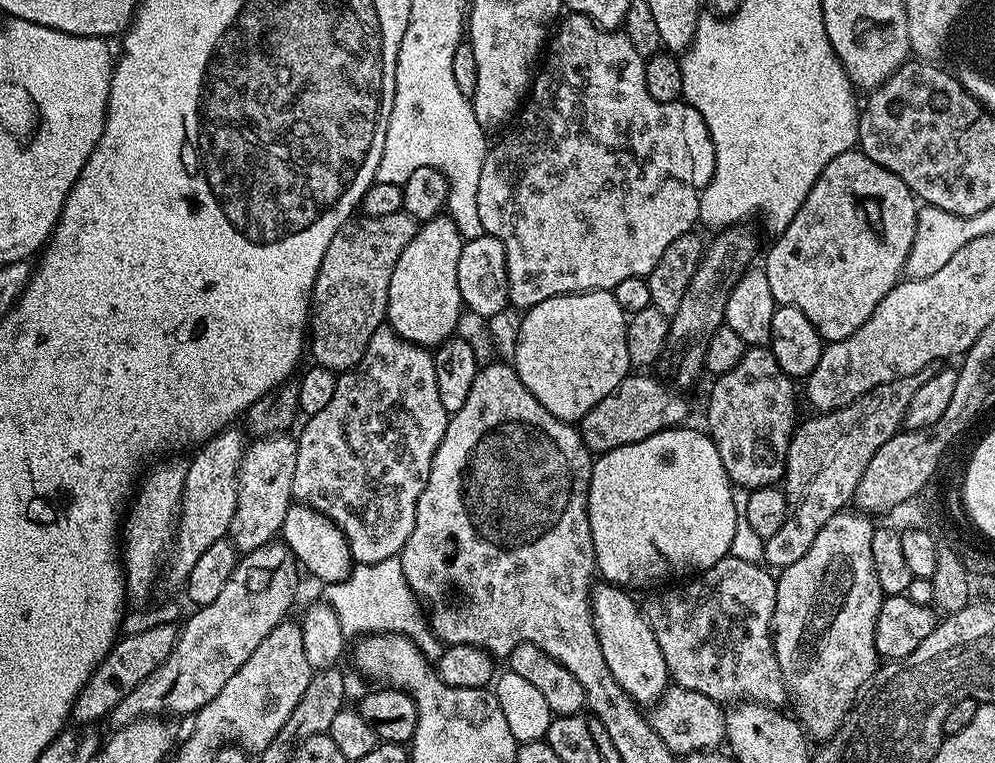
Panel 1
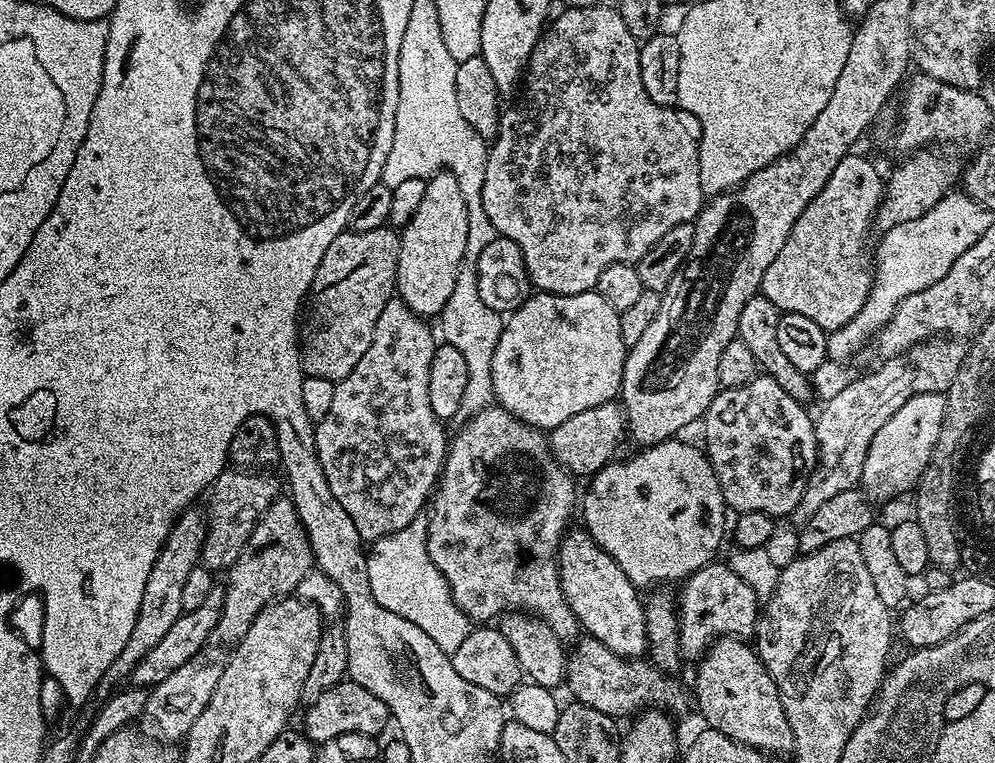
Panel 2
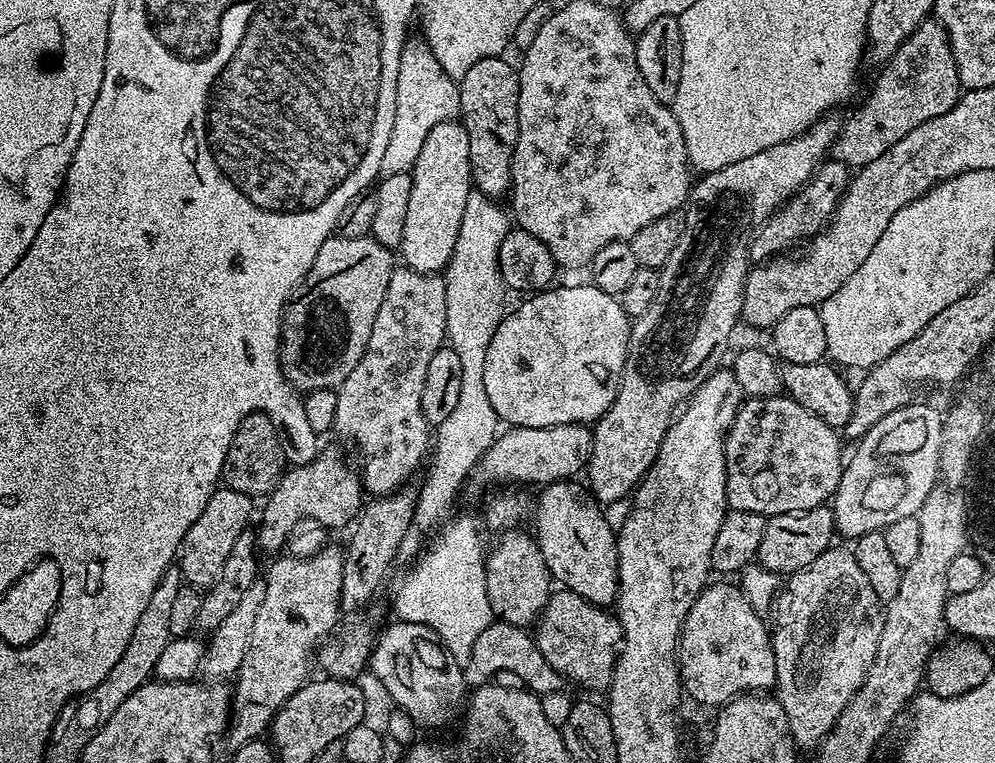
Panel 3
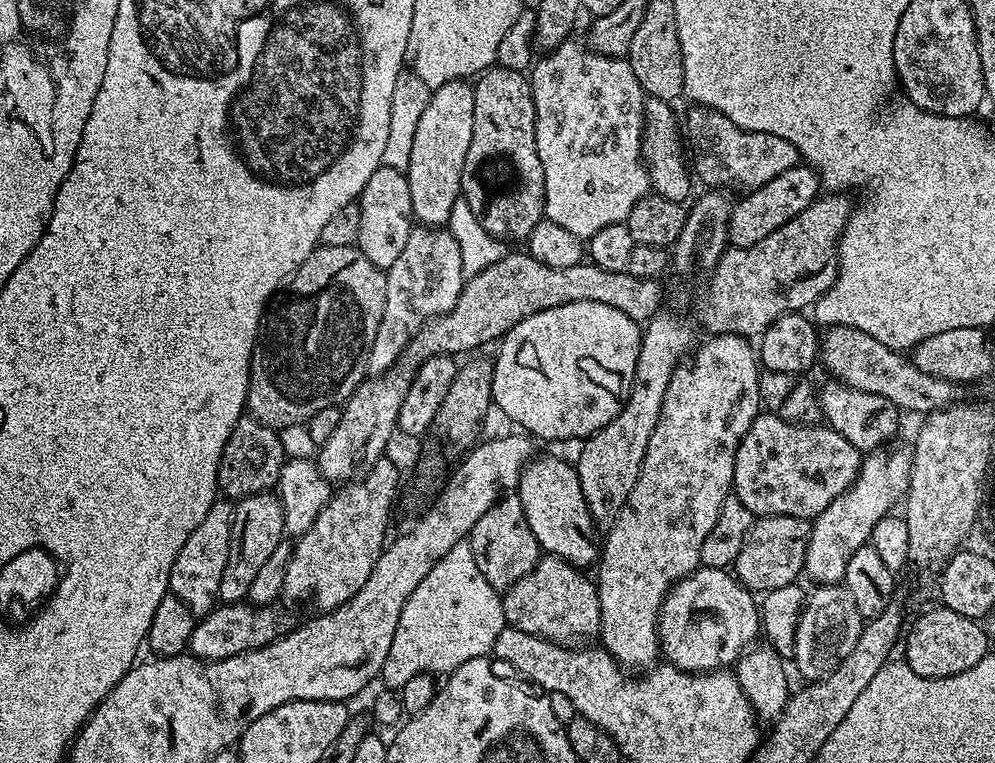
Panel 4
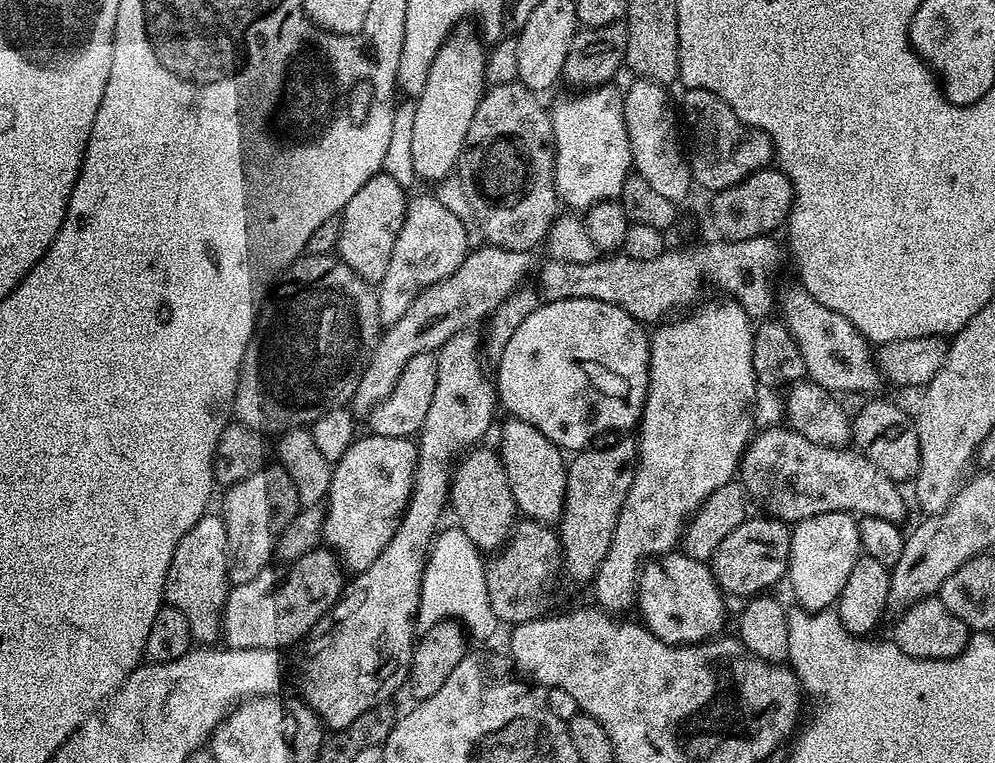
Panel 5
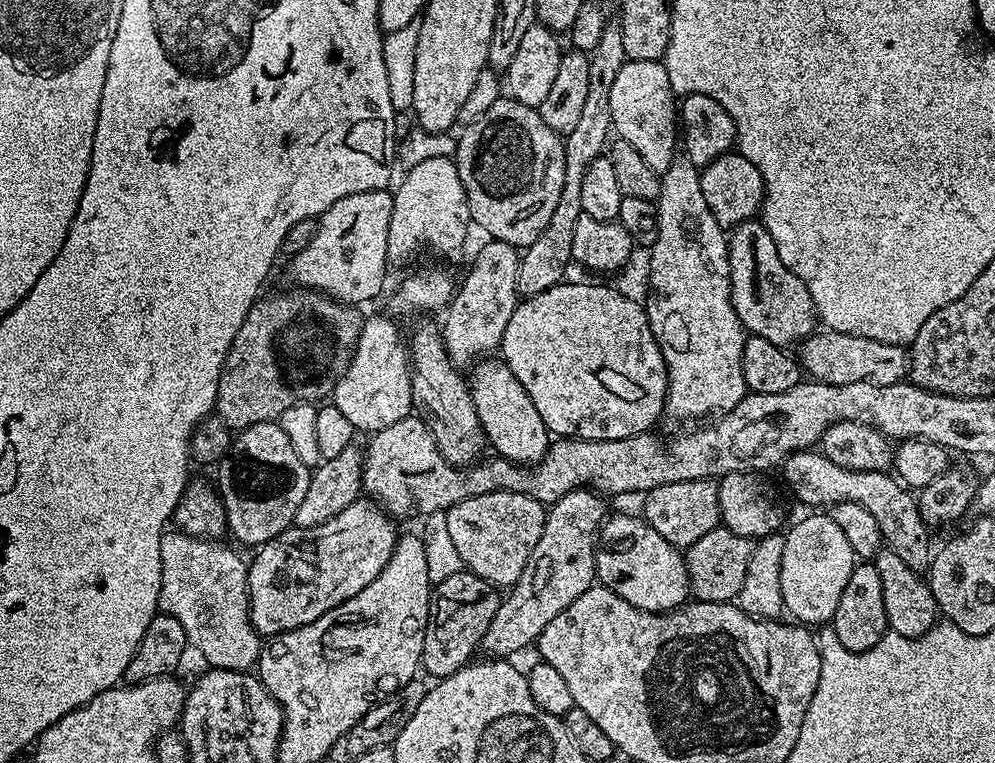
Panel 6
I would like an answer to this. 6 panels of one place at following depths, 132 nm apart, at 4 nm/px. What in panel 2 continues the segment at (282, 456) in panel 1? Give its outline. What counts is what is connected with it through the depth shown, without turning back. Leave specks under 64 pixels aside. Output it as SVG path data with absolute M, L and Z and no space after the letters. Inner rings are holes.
M232 466L225 467L224 471L218 474L206 496L208 529L200 555L203 567L211 568L216 574L227 570L236 561L238 554L242 554L260 516L275 502L281 492L281 481L279 484L272 474L246 472Z

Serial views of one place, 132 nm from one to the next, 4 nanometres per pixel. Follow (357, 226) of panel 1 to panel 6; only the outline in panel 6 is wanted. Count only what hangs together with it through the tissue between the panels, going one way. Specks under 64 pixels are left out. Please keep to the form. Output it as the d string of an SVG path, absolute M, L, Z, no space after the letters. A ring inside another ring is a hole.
M299 286L293 289L293 292L284 292L281 296L265 295L257 299L250 314L246 314L246 322L242 322L238 334L234 334L234 342L230 342L222 374L218 378L214 409L215 415L221 416L228 428L239 430L267 420L276 422L284 410L295 404L315 405L331 397L342 374L346 374L350 366L352 352L360 337L362 316L356 313L359 311L322 292L305 290Z

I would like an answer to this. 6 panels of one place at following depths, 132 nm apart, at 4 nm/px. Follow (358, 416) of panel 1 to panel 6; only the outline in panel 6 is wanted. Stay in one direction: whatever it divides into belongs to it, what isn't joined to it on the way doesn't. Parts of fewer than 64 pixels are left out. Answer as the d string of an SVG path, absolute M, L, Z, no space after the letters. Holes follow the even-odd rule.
M451 156L429 158L409 172L403 173L399 180L392 192L388 235L389 265L406 263L424 247L433 248L436 252L458 251L468 236L472 215L455 159Z

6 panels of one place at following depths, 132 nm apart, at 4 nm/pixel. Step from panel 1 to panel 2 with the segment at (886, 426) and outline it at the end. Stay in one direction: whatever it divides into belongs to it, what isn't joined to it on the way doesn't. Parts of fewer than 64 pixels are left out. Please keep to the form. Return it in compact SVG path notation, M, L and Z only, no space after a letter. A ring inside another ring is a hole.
M937 336L915 344L900 356L877 363L873 372L842 385L825 402L820 417L815 417L816 465L802 494L802 502L798 502L792 512L791 523L796 523L796 526L807 524L822 506L826 506L826 502L830 502L830 498L842 494L842 490L856 488L862 478L862 462L866 462L870 442L874 442L874 434L882 430L886 418L918 394L947 392L967 353L968 344L963 339Z

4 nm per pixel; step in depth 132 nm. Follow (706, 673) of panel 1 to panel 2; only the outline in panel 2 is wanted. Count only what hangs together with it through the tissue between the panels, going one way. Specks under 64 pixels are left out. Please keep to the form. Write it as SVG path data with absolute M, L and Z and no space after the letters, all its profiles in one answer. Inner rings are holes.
M727 563L702 565L683 581L681 588L684 589L678 592L680 650L685 657L703 656L713 640L721 636L748 638L753 635L762 608L761 601L756 599L754 590L750 590L750 586L728 568Z

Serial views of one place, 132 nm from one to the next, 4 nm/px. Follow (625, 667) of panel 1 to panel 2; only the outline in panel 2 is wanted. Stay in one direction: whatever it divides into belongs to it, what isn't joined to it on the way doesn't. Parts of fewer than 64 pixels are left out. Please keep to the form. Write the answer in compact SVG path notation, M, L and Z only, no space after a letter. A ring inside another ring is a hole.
M577 526L564 533L560 542L560 585L562 594L574 610L581 629L594 637L602 646L614 650L614 654L629 658L640 658L647 653L645 601L635 584L622 574L622 566L594 542L594 538L583 527Z

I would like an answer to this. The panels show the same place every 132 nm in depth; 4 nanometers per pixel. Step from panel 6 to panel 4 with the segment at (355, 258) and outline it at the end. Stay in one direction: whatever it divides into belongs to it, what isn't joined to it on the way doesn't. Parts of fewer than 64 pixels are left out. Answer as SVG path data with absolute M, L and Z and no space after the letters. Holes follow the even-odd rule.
M383 166L374 170L374 174L370 174L370 182L366 182L366 186L360 191L358 203L361 221L355 247L359 248L362 254L366 254L366 258L370 258L374 266L386 270L394 266L396 259L401 256L414 227L407 175Z

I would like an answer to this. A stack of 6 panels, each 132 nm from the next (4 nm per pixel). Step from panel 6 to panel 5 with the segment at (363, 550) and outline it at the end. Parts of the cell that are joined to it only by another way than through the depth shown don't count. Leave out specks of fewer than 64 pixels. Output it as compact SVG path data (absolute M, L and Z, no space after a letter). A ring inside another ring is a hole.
M320 546L291 561L289 568L292 569L285 580L280 580L275 567L269 566L250 578L250 582L237 584L229 591L222 625L222 640L227 647L285 650L295 640L303 641L321 623L322 617L331 613L346 588L346 572L336 553Z

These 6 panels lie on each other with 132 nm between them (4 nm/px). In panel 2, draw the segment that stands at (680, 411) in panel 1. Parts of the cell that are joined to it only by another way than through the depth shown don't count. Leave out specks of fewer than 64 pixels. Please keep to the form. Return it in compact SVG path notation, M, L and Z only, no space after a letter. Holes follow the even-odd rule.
M609 402L602 406L590 406L590 410L581 410L574 418L566 418L562 426L551 429L547 433L548 445L556 461L567 468L573 477L591 478L601 472L617 455L616 447L626 436L626 421L623 407L619 403Z

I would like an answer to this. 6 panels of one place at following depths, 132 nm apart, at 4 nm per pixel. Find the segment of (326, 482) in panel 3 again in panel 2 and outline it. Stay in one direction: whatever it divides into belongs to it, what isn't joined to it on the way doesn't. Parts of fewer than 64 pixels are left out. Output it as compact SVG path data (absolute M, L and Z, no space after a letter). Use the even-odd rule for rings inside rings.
M286 496L277 497L255 524L254 533L247 540L242 554L238 554L236 561L226 570L228 581L222 584L224 605L215 639L234 646L244 637L246 630L250 630L254 618L265 606L295 593L300 580L314 565L313 548L292 500Z

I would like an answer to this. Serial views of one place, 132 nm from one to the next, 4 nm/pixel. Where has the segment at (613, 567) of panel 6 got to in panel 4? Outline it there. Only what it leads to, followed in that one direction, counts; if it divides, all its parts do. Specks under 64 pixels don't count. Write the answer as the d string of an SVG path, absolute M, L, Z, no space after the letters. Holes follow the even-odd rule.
M703 566L668 591L656 628L660 631L663 659L681 672L727 669L762 632L757 597L741 586L731 571Z

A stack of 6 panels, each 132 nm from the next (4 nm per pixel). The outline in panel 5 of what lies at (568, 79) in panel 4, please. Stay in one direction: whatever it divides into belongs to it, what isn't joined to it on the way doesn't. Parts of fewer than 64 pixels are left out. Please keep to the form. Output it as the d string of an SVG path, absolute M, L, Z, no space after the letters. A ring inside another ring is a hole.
M612 87L589 88L551 105L556 194L572 207L569 209L587 210L604 200L617 199L626 178L633 171L624 121L624 92Z

